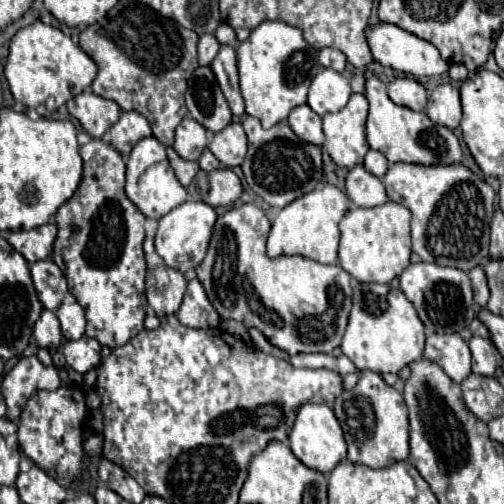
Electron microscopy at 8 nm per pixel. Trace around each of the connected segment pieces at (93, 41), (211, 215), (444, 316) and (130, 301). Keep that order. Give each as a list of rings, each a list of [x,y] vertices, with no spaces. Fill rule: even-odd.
[[[118,1],[108,13],[106,31],[100,23],[80,31],[80,47],[98,65],[92,91],[104,99],[116,101],[122,111],[134,109],[142,113],[150,121],[154,137],[164,145],[174,143],[174,129],[188,115],[184,91],[190,75],[198,67],[196,45],[198,35],[174,23],[172,51],[172,21],[138,1]]]
[[[186,201],[176,209],[172,209],[168,215],[164,215],[158,221],[158,231],[156,231],[156,251],[164,259],[164,263],[182,273],[190,269],[190,261],[192,261],[192,267],[198,267],[198,263],[202,263],[206,255],[206,247],[210,245],[210,235],[212,235],[216,217],[218,217],[216,211],[202,201]]]
[[[412,263],[400,275],[400,289],[414,303],[428,333],[460,333],[476,317],[472,285],[466,271],[438,267],[436,263]]]
[[[92,139],[80,147],[84,173],[78,191],[58,209],[58,235],[52,261],[62,269],[70,293],[86,307],[86,335],[116,349],[144,329],[144,221],[146,217],[124,193],[124,159],[110,143]]]

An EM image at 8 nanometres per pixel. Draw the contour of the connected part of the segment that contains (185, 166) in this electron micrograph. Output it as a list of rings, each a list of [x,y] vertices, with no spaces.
[[[167,147],[166,153],[168,161],[170,161],[170,165],[172,165],[172,169],[174,169],[176,177],[178,177],[178,181],[180,181],[184,187],[188,187],[188,185],[192,183],[194,175],[200,171],[198,163],[196,163],[196,161],[184,161],[182,157],[178,157],[178,153],[174,151],[173,147]]]

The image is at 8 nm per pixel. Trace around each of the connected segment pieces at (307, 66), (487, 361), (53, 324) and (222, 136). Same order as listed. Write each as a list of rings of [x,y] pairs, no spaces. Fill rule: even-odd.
[[[284,21],[260,23],[250,37],[236,47],[236,59],[246,113],[258,117],[266,129],[284,121],[294,107],[306,103],[308,87],[322,69],[316,49],[304,41],[302,31]]]
[[[472,337],[468,345],[472,351],[472,373],[492,377],[496,371],[496,365],[498,365],[494,343],[484,337]]]
[[[48,309],[42,311],[40,319],[34,325],[34,339],[38,347],[48,349],[48,351],[54,351],[60,347],[62,335],[60,335],[60,323],[54,311],[48,311]]]
[[[234,121],[226,129],[216,133],[208,145],[208,149],[216,155],[216,159],[226,167],[242,165],[246,157],[246,147],[248,147],[248,141],[240,121]]]

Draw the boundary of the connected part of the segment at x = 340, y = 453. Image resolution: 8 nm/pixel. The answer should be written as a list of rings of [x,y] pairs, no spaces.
[[[304,403],[298,409],[294,427],[290,431],[290,449],[306,467],[328,475],[346,457],[346,441],[332,407],[326,403]]]

